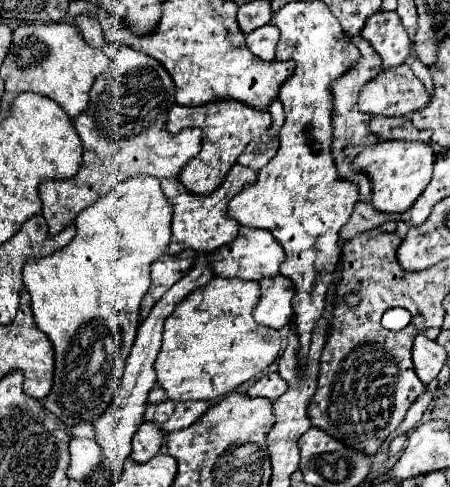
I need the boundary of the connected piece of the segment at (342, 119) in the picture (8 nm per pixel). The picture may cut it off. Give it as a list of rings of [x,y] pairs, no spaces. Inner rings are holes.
[[[359,35],[353,37],[353,43],[363,53],[361,61],[351,71],[347,71],[343,77],[335,79],[333,85],[331,85],[331,91],[333,91],[333,97],[335,97],[335,107],[333,107],[333,135],[335,135],[335,141],[333,141],[333,149],[331,151],[333,151],[335,163],[337,163],[339,177],[355,181],[359,185],[359,199],[361,201],[369,201],[371,199],[371,181],[369,181],[369,177],[363,171],[355,171],[353,169],[353,159],[357,157],[357,153],[363,147],[377,143],[379,135],[371,133],[369,127],[367,127],[371,115],[357,111],[357,97],[359,97],[359,91],[363,89],[363,85],[369,83],[381,71],[381,59],[379,59],[379,55],[373,51],[373,47],[363,37],[359,37]]]

